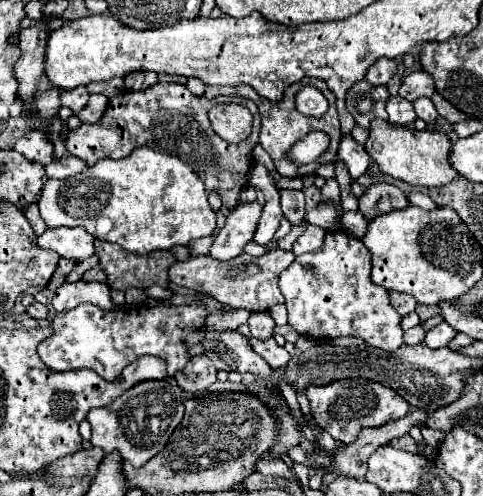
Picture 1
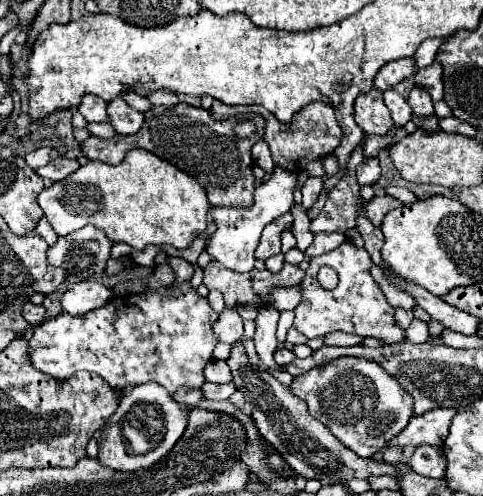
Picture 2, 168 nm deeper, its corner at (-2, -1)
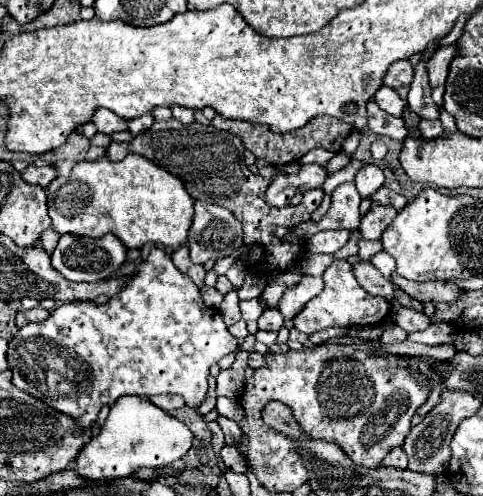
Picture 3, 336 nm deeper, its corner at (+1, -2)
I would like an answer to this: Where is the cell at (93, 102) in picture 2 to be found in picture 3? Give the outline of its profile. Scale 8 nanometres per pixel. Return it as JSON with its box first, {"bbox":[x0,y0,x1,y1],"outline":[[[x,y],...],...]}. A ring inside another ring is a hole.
{"bbox":[92,108,126,134],"outline":[[[98,108],[92,116],[92,124],[98,128],[98,132],[102,134],[112,134],[112,132],[120,132],[126,130],[126,120],[116,116],[114,112],[108,112],[104,108]]]}

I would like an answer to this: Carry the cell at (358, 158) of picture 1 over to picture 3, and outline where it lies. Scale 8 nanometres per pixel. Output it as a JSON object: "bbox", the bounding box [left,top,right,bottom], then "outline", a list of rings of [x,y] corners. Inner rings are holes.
{"bbox":[356,164,384,198],"outline":[[[364,164],[356,174],[356,188],[362,198],[368,198],[384,184],[384,174],[374,164]]]}

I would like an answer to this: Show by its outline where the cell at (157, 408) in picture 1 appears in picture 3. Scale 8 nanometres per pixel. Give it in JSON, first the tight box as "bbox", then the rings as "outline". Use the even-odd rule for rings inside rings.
{"bbox":[70,396,194,480],"outline":[[[122,396],[116,400],[116,404],[110,406],[110,416],[100,430],[96,438],[86,442],[86,446],[80,450],[80,456],[76,456],[76,464],[70,468],[76,470],[86,480],[110,480],[110,478],[124,478],[130,476],[136,468],[162,468],[170,466],[172,462],[180,460],[192,446],[194,434],[188,430],[186,424],[182,424],[178,418],[168,414],[166,410],[152,404],[148,398],[142,396]]]}

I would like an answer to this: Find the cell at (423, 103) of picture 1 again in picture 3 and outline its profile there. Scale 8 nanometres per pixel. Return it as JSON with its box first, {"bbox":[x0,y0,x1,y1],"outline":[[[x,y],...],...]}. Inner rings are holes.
{"bbox":[408,42,438,120],"outline":[[[438,42],[428,44],[428,48],[424,50],[424,60],[414,68],[414,80],[412,80],[410,92],[408,92],[410,110],[416,112],[420,118],[426,118],[426,120],[436,120],[438,118],[438,106],[430,98],[432,90],[428,86],[428,76],[426,76],[426,60],[434,54],[436,48],[438,48]]]}

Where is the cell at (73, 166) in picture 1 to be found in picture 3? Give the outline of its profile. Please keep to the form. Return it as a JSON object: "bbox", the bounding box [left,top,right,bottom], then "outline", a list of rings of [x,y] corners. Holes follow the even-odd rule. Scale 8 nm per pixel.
{"bbox":[22,164,58,186],"outline":[[[30,164],[22,174],[22,178],[28,184],[40,184],[40,186],[48,186],[56,176],[58,172],[54,166],[34,166],[34,164]]]}

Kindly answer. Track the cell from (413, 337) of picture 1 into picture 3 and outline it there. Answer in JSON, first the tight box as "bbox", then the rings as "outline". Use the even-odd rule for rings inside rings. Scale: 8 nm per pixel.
{"bbox":[396,308,432,334],"outline":[[[402,308],[402,310],[396,314],[396,324],[410,334],[410,332],[426,330],[432,322],[430,322],[430,318],[428,318],[426,314],[422,314],[422,312],[416,312],[416,310],[410,310],[410,308]]]}

